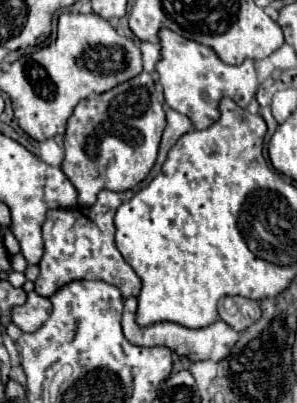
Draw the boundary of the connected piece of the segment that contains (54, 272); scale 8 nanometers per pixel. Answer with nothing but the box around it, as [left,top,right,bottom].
[35,190,141,298]

